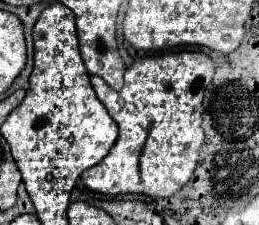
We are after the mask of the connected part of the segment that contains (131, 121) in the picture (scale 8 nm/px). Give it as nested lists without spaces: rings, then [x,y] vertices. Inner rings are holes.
[[[184,51],[184,53],[164,53],[160,57],[142,57],[134,61],[126,69],[126,83],[122,91],[114,91],[102,81],[102,77],[90,77],[96,97],[104,103],[110,117],[120,127],[120,137],[116,147],[94,167],[82,173],[82,181],[90,191],[106,193],[106,195],[126,195],[126,193],[142,193],[150,197],[170,197],[182,185],[186,185],[196,169],[198,153],[204,143],[202,131],[202,101],[204,91],[214,77],[214,61],[200,51]]]

